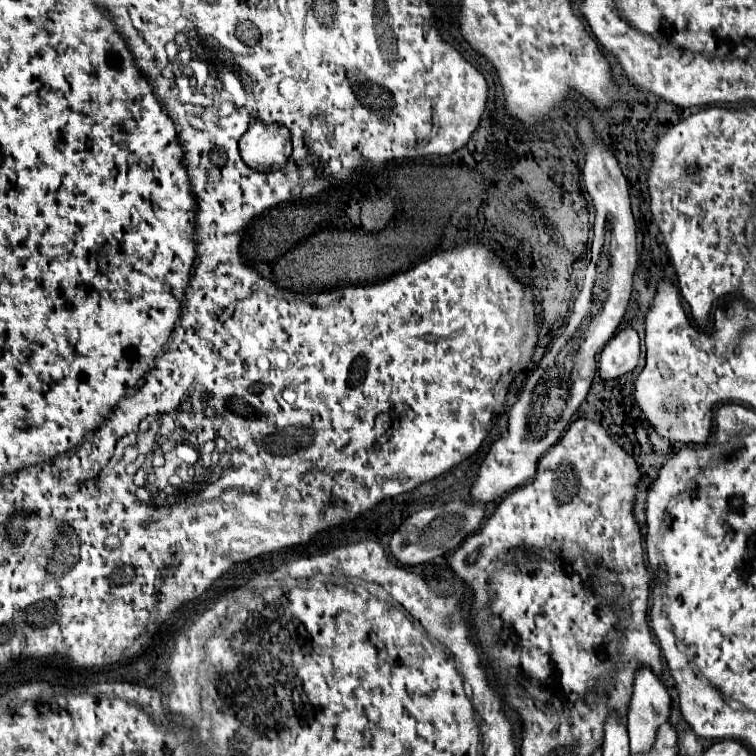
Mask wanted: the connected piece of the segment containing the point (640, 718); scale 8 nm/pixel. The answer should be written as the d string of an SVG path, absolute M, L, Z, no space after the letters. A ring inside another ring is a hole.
M649 667L639 669L635 675L633 697L629 705L629 741L631 755L643 755L655 743L659 725L667 723L671 711L671 697L653 675Z

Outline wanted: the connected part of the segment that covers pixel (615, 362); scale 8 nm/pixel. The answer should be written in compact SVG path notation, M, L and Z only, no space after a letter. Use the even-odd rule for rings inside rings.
M627 327L605 343L599 355L599 377L603 381L631 373L639 361L639 335Z

